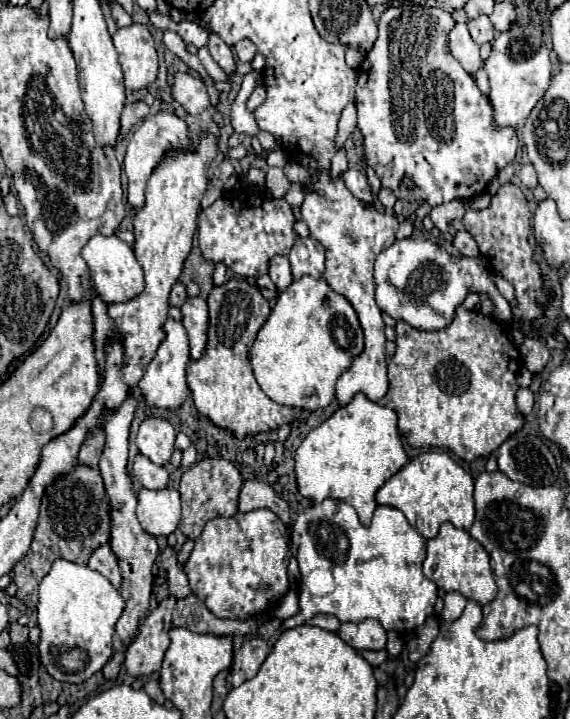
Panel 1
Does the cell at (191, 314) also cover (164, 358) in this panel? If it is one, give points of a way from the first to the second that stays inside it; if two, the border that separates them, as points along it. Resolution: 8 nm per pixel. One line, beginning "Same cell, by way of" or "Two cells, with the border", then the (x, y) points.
Two cells, with the border (181, 321), (187, 332), (187, 337), (189, 340), (189, 351), (192, 360)

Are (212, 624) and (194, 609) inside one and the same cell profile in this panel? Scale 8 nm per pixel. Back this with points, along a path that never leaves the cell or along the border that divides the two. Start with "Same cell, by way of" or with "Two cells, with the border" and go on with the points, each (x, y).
Same cell, by way of (205, 613)

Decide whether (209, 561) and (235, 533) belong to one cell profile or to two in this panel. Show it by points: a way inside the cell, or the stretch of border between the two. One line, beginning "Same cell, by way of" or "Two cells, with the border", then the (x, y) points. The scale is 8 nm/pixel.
Same cell, by way of (222, 545)

